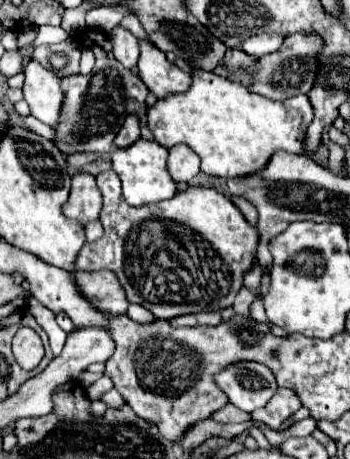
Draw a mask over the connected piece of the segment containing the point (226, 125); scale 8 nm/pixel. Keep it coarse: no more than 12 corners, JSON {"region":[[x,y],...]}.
{"region":[[192,68],[186,92],[148,108],[164,148],[202,172],[254,174],[304,154],[306,94],[270,100]]}

